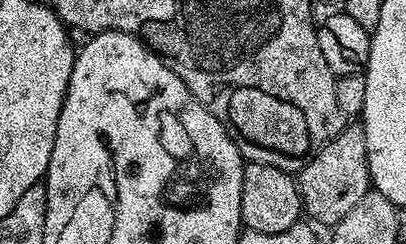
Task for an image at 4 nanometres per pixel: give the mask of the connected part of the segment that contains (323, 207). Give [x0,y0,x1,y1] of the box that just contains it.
[296,124,372,228]

